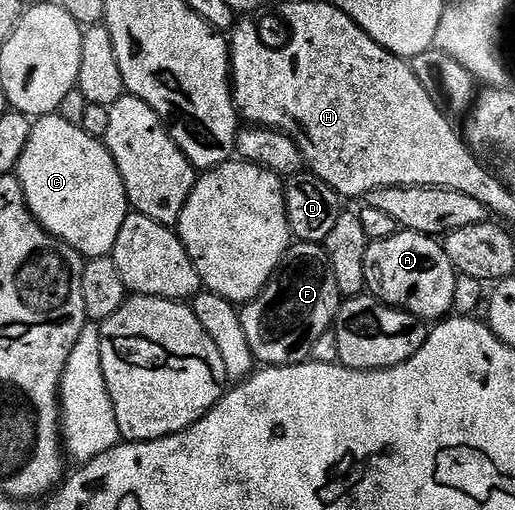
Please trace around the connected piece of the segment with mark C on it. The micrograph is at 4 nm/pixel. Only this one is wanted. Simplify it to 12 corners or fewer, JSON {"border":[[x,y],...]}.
{"border":[[58,113],[31,127],[17,177],[31,214],[84,259],[127,219],[100,139]]}

